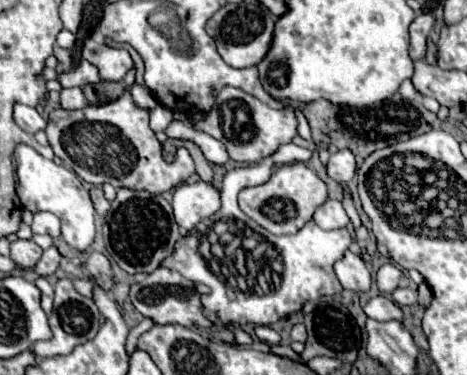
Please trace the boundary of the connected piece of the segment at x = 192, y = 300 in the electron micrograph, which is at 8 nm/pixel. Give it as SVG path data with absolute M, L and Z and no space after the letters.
M160 266L152 274L144 276L136 284L132 284L132 288L130 288L130 302L134 304L134 308L142 316L152 318L154 324L160 324L160 326L180 324L180 326L186 326L186 328L200 328L200 326L202 328L212 328L212 322L204 316L202 302L200 302L200 296L206 290L208 290L206 286L182 278L182 274L178 274L176 270Z

